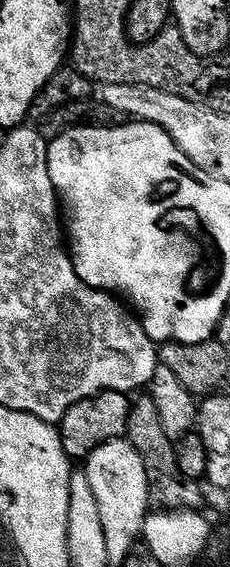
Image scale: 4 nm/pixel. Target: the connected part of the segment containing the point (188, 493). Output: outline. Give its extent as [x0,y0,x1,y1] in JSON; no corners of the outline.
[125,395,204,510]

